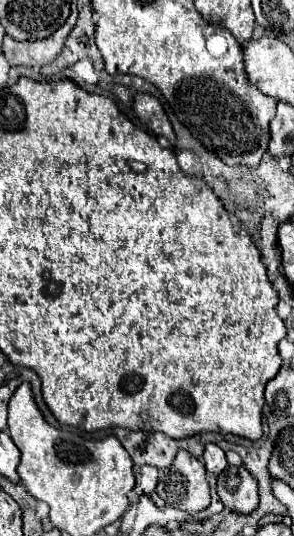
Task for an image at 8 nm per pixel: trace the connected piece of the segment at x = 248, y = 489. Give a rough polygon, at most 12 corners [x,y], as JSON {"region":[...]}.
{"region":[[227,467],[217,493],[243,515],[259,503],[257,479],[245,467]]}

